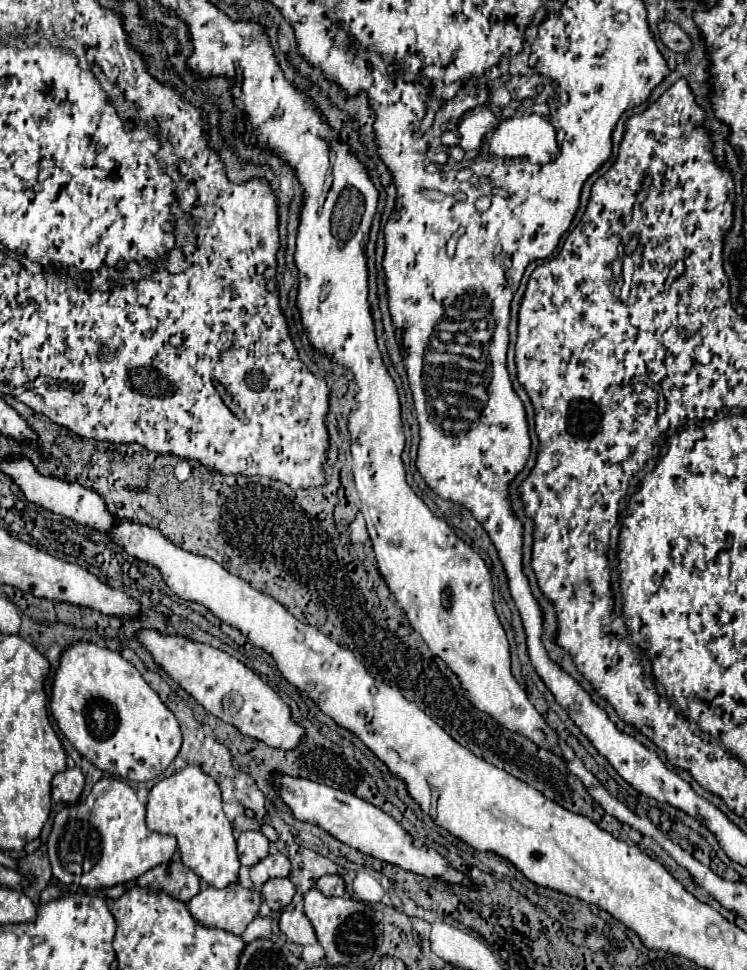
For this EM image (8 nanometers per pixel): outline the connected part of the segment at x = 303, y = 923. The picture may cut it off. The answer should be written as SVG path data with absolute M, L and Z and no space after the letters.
M292 909L292 911L284 911L282 913L282 917L280 917L280 931L292 943L300 943L300 945L316 943L314 927L308 921L308 917L304 915L304 911L300 911L300 909Z

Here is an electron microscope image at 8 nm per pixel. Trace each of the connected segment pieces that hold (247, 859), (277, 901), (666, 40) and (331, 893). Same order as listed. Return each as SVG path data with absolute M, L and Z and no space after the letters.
M246 831L238 837L238 857L246 867L256 865L268 855L268 839L260 831Z
M286 877L284 879L270 879L270 881L266 881L262 891L260 891L262 899L274 911L282 911L292 901L294 893L296 893L296 889L294 889L292 881L286 879Z
M662 21L660 23L660 37L662 37L662 43L674 53L688 53L688 51L692 51L690 37L678 25L674 25L670 21Z
M324 875L316 881L316 889L328 897L342 897L344 891L344 881L340 875Z

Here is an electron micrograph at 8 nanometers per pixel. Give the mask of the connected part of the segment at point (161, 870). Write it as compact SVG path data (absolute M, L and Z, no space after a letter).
M166 863L146 871L136 881L138 887L158 889L174 899L188 903L200 891L200 879L182 863Z

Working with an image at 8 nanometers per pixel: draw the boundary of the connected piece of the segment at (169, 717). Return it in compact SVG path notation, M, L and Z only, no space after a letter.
M78 643L64 651L60 667L54 675L50 711L62 735L74 745L74 749L86 757L98 769L130 781L156 779L174 761L182 745L182 733L174 713L160 701L158 693L142 679L138 669L128 663L120 653L98 647L94 643Z

